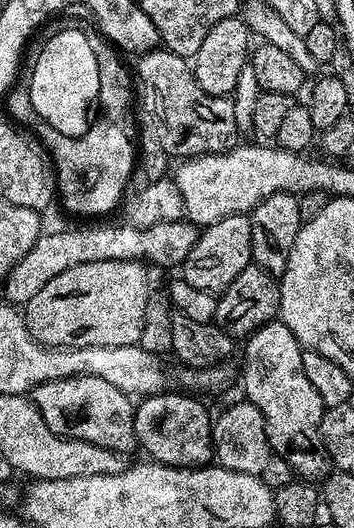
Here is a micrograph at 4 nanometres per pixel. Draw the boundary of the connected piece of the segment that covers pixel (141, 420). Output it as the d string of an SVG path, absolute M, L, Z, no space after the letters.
M153 393L150 397L141 398L134 410L134 434L140 449L147 453L151 462L160 465L174 465L178 469L206 467L214 457L214 431L212 413L209 413L200 402L186 393Z

